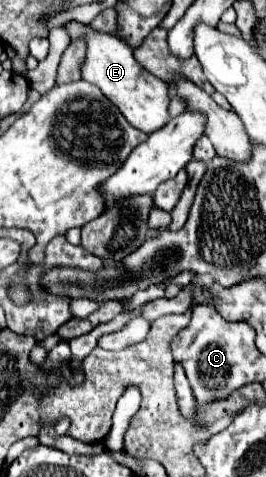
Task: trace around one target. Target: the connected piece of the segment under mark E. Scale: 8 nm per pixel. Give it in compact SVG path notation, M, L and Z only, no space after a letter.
M69 21L63 27L67 29L71 43L75 43L75 41L85 43L87 53L85 53L85 59L81 65L81 79L97 85L101 89L101 93L125 115L125 119L133 127L137 127L145 133L153 133L169 123L169 113L167 113L169 87L167 87L167 83L161 81L159 77L151 75L141 63L137 63L137 59L133 57L133 49L129 45L125 45L123 39L119 39L111 33L101 33L79 21Z

